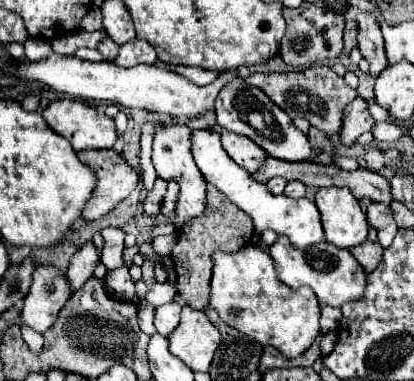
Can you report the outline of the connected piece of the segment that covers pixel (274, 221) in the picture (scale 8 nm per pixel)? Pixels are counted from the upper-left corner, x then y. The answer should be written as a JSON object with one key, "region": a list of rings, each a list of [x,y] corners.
{"region":[[[193,129],[191,131],[193,159],[195,159],[195,163],[197,163],[197,167],[203,173],[207,183],[215,185],[221,193],[225,193],[229,197],[231,203],[235,203],[237,207],[241,207],[245,213],[249,213],[253,217],[254,231],[261,233],[265,229],[273,229],[279,235],[289,237],[291,245],[295,245],[299,249],[323,241],[323,225],[321,225],[319,209],[315,207],[315,203],[305,199],[305,197],[291,199],[285,195],[277,195],[277,197],[271,195],[263,183],[255,181],[249,171],[243,171],[243,167],[239,167],[227,155],[227,151],[223,151],[219,135],[221,133],[211,131],[211,129]]]}

